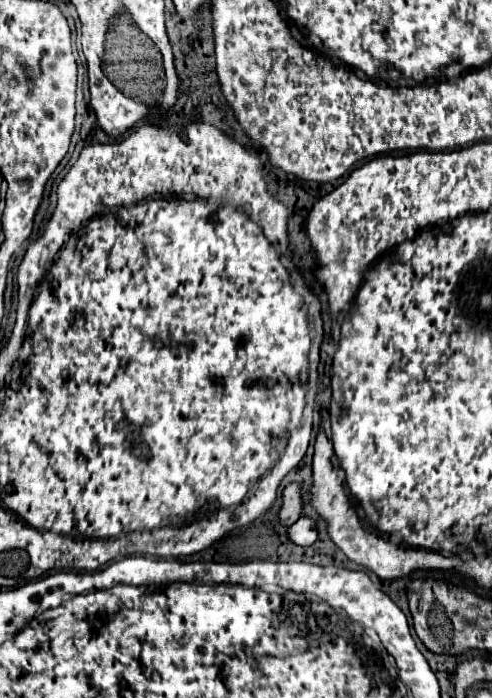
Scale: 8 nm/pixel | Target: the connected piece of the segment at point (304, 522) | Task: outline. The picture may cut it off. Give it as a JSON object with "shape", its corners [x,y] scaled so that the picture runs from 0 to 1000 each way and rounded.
{"shape":[[[608,741],[604,749],[596,749],[587,755],[587,772],[604,781],[636,781],[644,775],[644,758],[640,758],[640,746],[628,741]]]}

